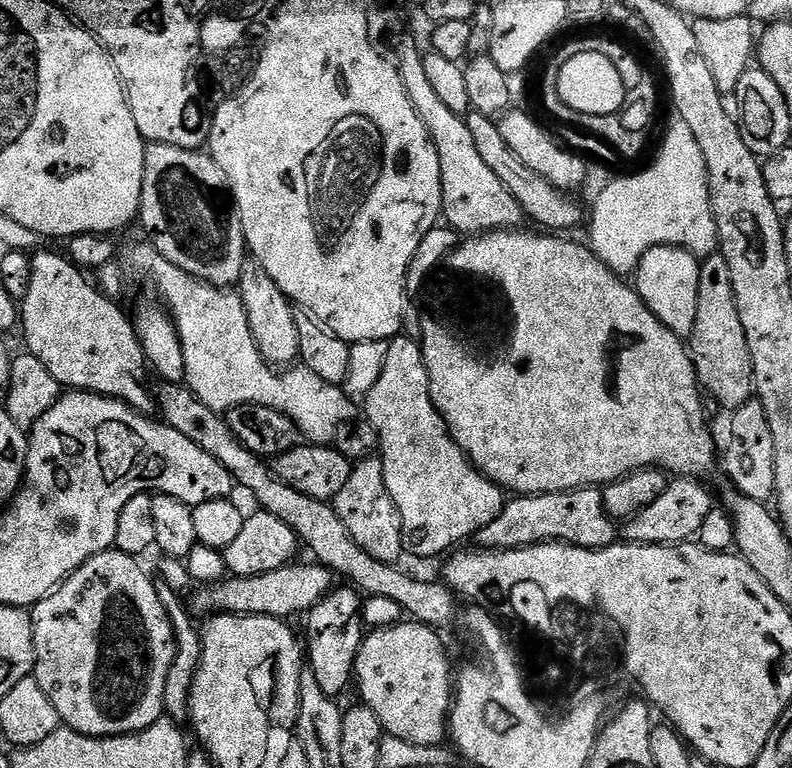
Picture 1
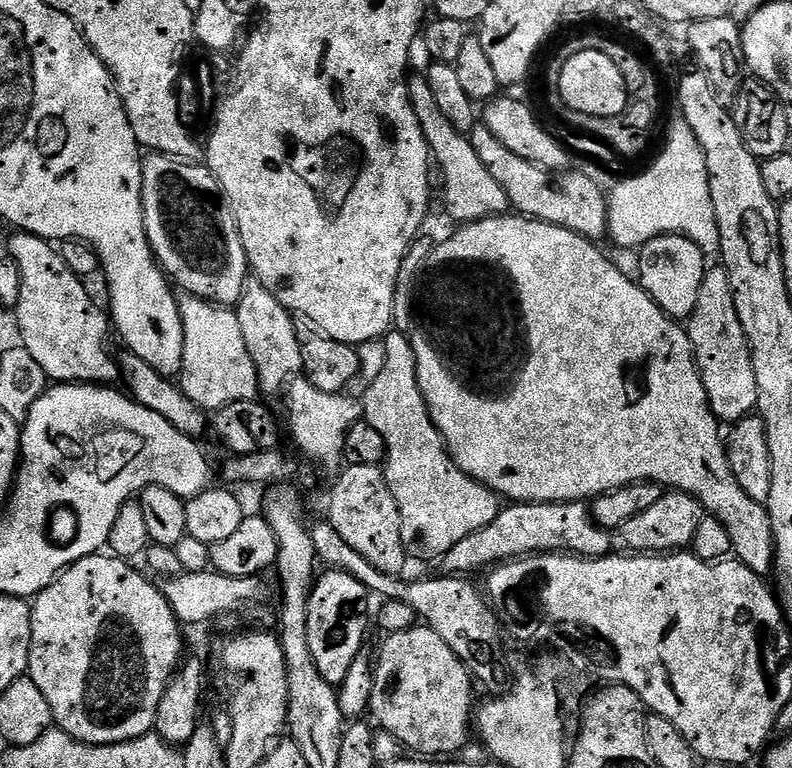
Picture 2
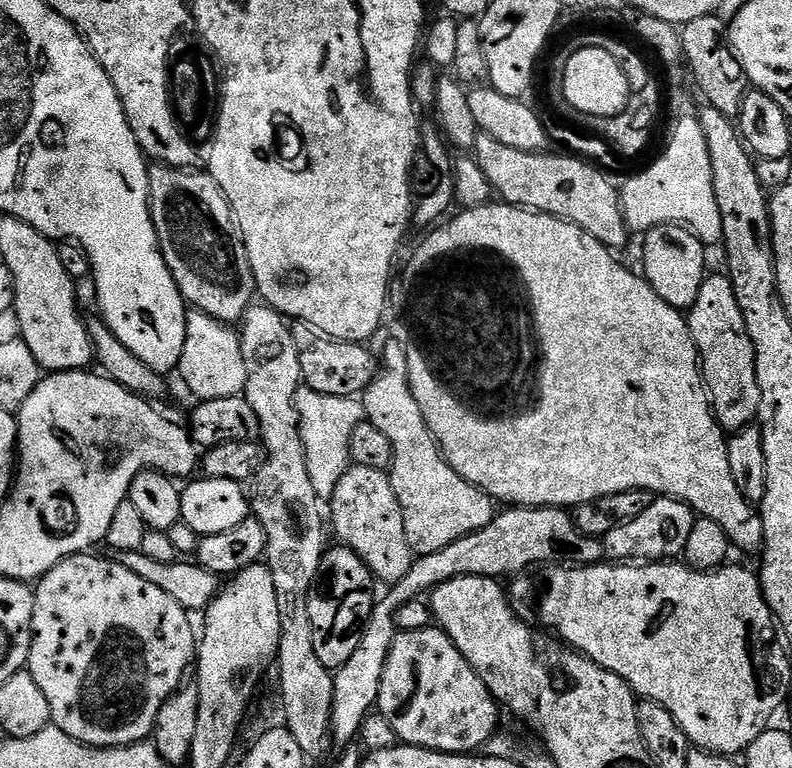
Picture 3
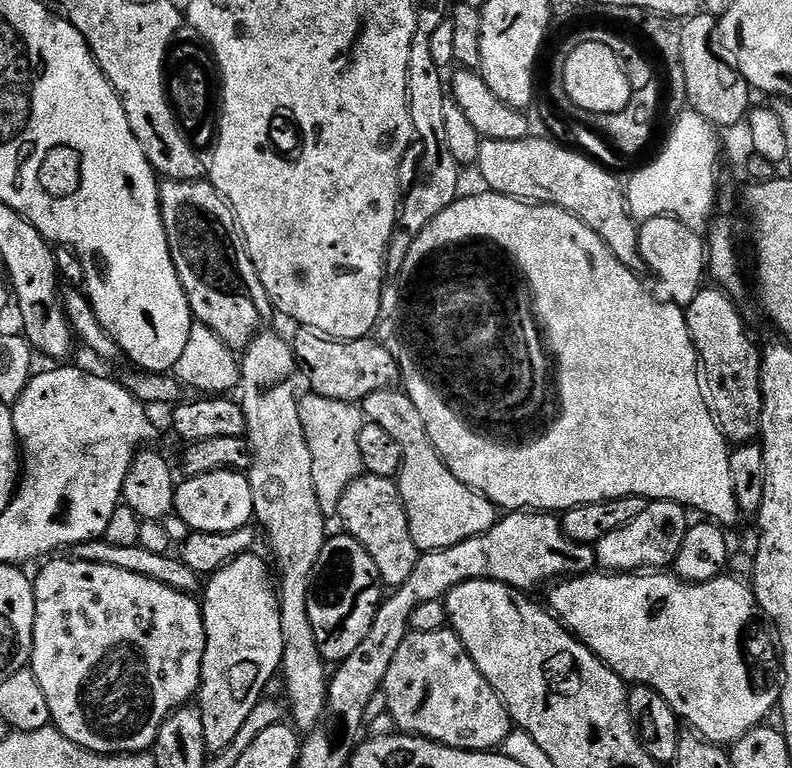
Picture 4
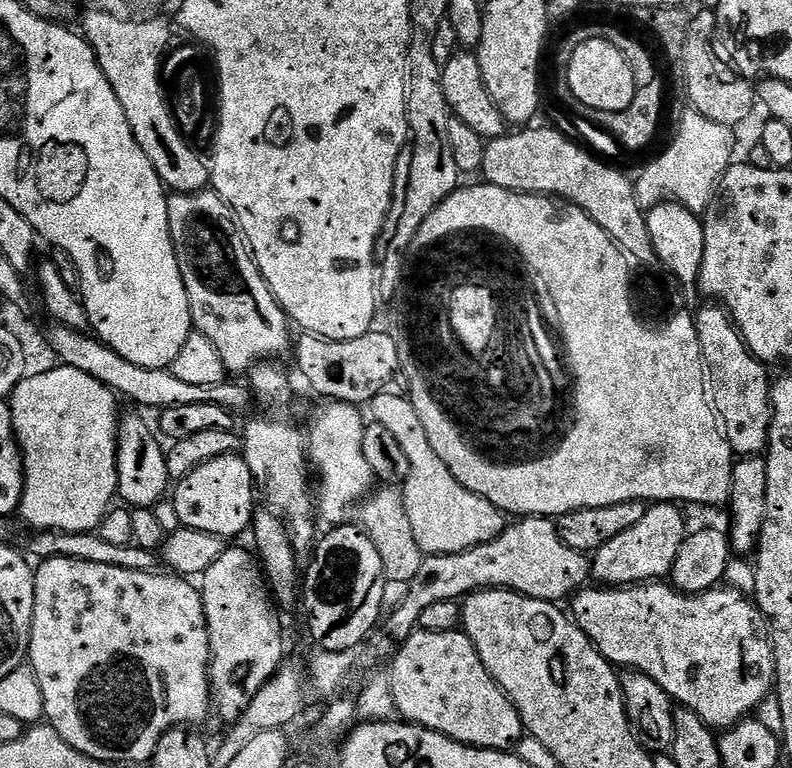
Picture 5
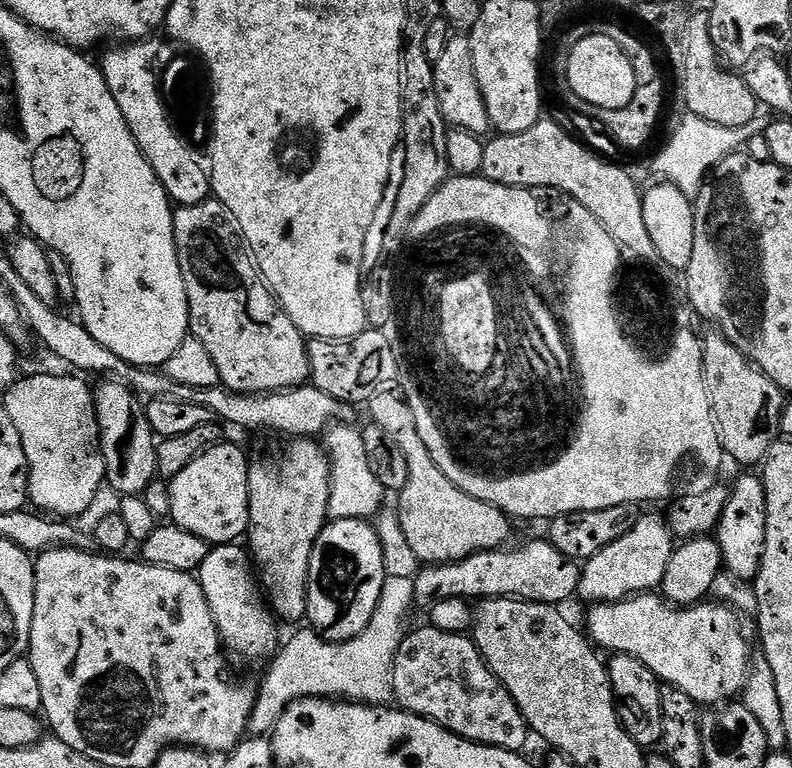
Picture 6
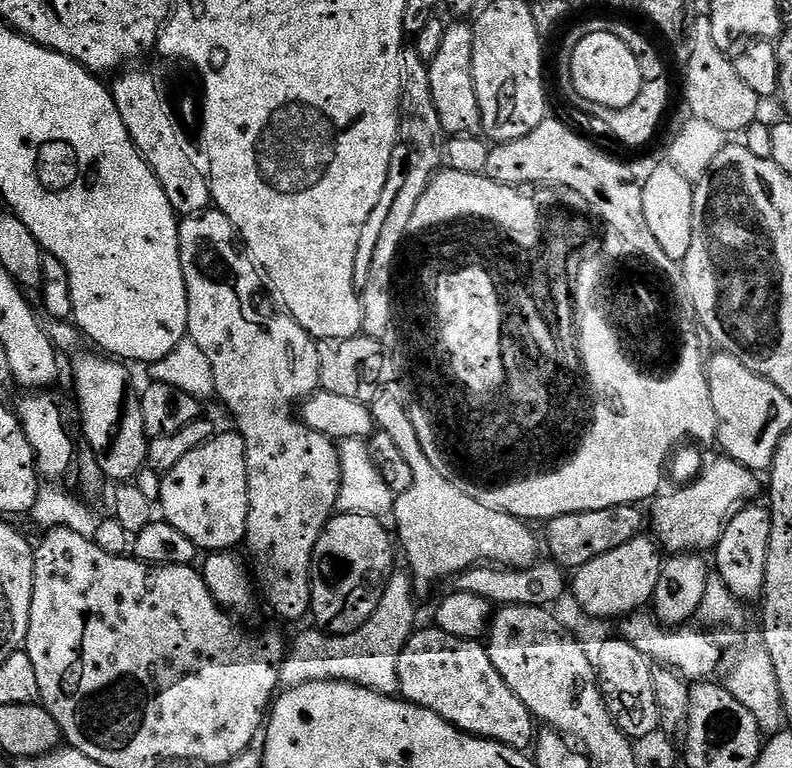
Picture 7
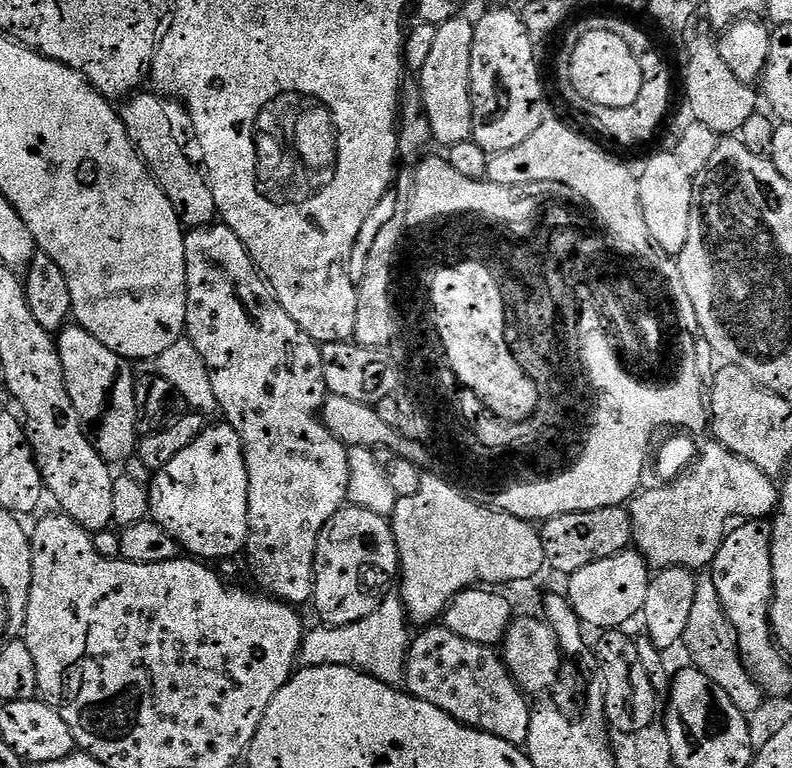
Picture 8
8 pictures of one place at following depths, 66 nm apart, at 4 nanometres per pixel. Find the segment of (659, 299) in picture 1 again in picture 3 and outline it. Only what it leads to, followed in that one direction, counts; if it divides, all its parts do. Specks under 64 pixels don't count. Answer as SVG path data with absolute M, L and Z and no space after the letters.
M660 224L657 228L649 228L643 233L644 269L642 275L648 285L670 306L687 310L694 306L694 298L698 298L698 290L702 290L702 282L706 275L704 269L704 252L706 245L702 243L689 228L680 224Z

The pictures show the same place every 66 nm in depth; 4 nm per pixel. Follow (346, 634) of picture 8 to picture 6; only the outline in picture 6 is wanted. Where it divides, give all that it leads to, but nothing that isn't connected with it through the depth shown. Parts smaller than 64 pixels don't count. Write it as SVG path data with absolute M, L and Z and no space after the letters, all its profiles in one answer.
M385 575L384 585L382 586L382 598L378 598L378 606L374 610L374 618L370 618L370 626L366 626L366 630L362 630L362 634L358 634L358 638L350 638L346 642L330 642L324 640L320 635L311 630L305 630L305 632L296 632L277 649L277 652L273 655L271 662L269 663L269 670L262 682L261 688L257 689L257 695L255 705L252 707L250 722L248 723L248 729L251 735L256 738L267 737L273 729L276 728L278 718L286 711L286 709L294 703L296 700L305 700L311 696L318 696L321 698L339 698L345 702L355 702L357 704L375 704L377 706L388 706L395 701L396 695L394 694L394 658L398 654L398 650L402 646L405 636L410 631L410 625L408 625L408 619L411 618L412 612L416 608L416 599L414 598L414 586L416 585L415 579L412 578L394 578Z

